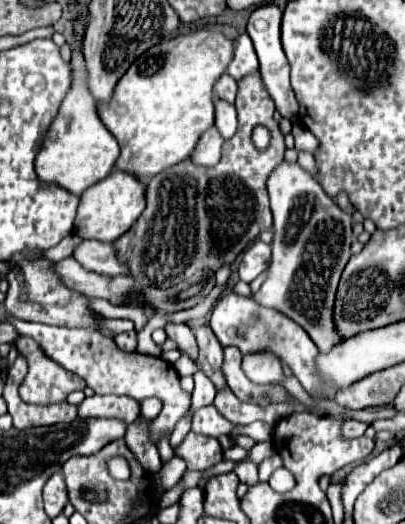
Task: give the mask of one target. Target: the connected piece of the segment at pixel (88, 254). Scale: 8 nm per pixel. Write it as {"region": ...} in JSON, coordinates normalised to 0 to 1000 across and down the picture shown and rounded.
{"region":[[[207,460],[188,471],[178,490],[217,517],[232,517],[242,525],[262,529],[291,529],[291,525],[321,525],[321,513],[311,502],[296,502],[291,479],[281,479],[281,464],[252,464],[252,460]]]}

